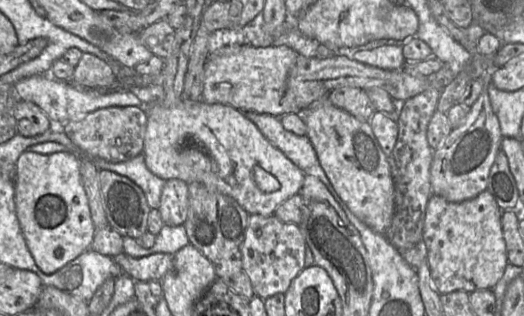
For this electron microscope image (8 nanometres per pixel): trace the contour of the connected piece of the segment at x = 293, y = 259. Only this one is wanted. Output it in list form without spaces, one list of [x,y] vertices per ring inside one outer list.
[[[250,214],[239,250],[243,271],[250,279],[254,294],[264,300],[277,293],[285,294],[291,281],[305,268],[305,247],[305,239],[297,224],[282,222],[274,215]]]

